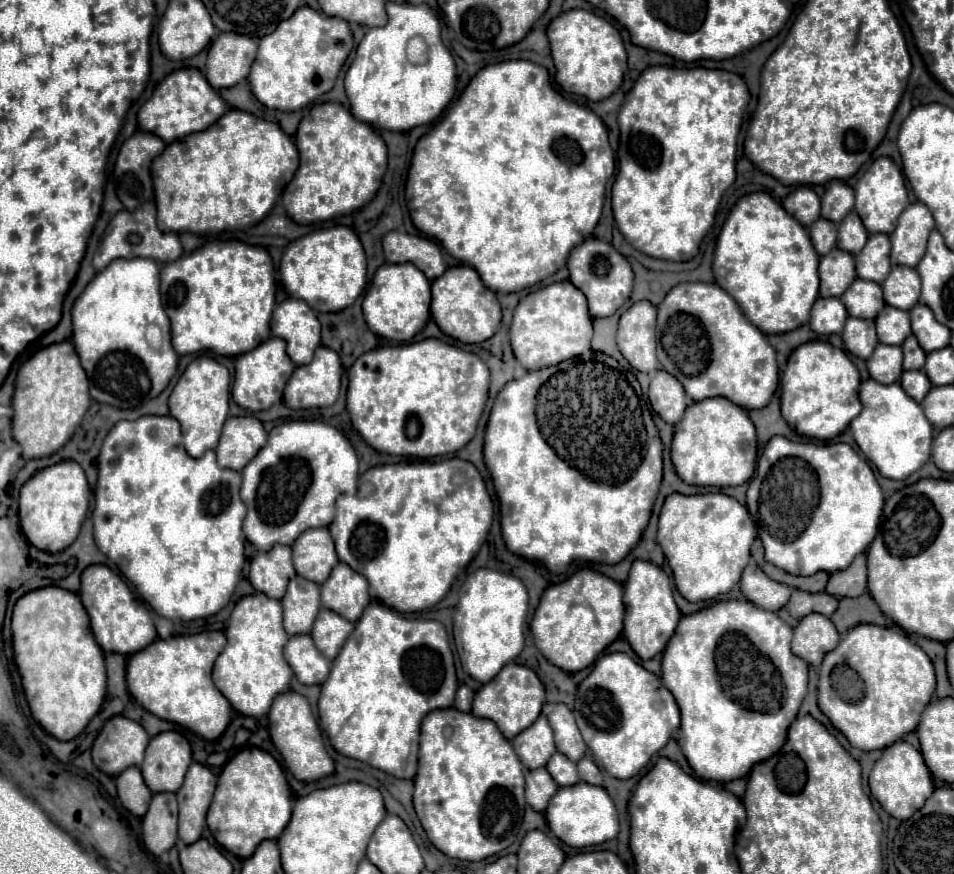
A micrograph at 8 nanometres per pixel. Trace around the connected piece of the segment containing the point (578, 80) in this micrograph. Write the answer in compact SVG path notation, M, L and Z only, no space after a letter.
M571 9L549 23L547 37L557 67L555 79L565 91L583 95L591 101L601 101L622 85L624 75L621 65L625 65L627 55L619 31L607 19L585 9Z

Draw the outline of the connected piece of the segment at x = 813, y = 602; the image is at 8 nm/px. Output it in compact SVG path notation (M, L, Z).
M795 589L789 603L785 605L789 615L795 619L801 619L809 613L821 613L821 615L831 615L837 609L837 599L833 595L827 593L807 593L807 591L799 591Z

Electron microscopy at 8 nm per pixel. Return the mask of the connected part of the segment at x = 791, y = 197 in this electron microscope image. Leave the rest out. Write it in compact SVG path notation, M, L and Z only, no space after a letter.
M805 185L789 193L783 199L783 207L791 217L795 217L805 227L809 227L815 219L819 219L819 197Z

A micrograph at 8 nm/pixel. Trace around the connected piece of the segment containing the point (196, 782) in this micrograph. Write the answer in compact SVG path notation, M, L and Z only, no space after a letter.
M191 763L183 787L177 791L179 799L179 839L195 843L205 827L205 815L217 787L217 777L201 763Z

